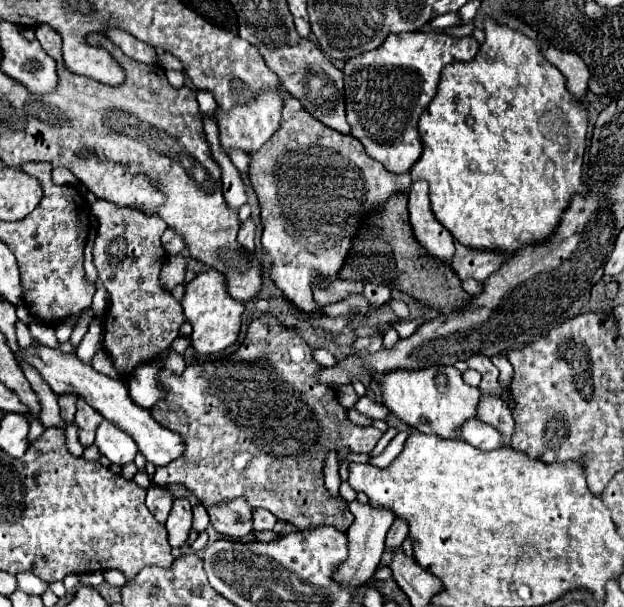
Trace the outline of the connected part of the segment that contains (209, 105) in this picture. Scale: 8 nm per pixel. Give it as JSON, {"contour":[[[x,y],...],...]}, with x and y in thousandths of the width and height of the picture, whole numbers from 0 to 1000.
{"contour":[[[317,150],[317,173],[321,173],[321,186],[324,189],[333,189],[346,199],[346,183],[349,183],[349,173],[340,160],[337,150]]]}

